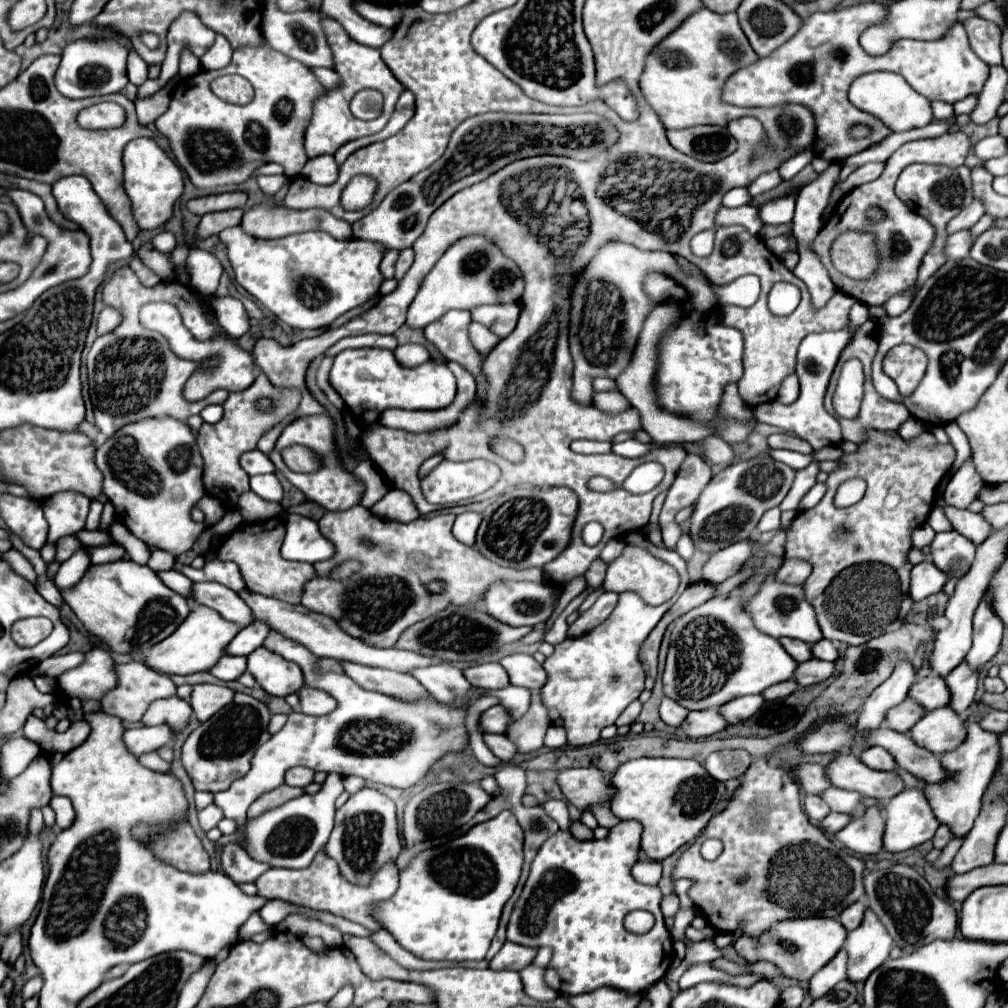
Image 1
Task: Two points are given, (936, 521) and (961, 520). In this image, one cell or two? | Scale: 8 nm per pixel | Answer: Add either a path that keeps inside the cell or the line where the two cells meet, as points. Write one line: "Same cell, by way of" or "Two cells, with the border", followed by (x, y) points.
Two cells, with the border (936, 503), (944, 510), (944, 513), (946, 514), (946, 517), (949, 521), (949, 526), (952, 526), (952, 532)

